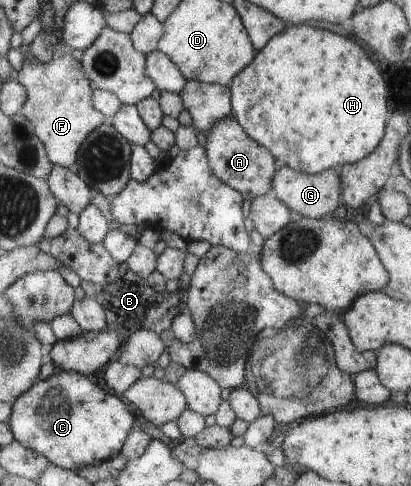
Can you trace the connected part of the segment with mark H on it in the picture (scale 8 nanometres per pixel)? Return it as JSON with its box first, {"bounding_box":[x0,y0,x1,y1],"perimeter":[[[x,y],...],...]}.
{"bounding_box":[229,25,390,175],"perimeter":[[[290,25],[285,32],[279,33],[274,36],[270,43],[262,52],[257,52],[256,58],[250,66],[242,70],[233,83],[229,85],[232,90],[232,107],[234,116],[248,136],[252,140],[256,140],[258,144],[268,148],[272,154],[278,159],[279,163],[288,164],[293,170],[298,172],[309,173],[312,175],[320,174],[332,168],[339,169],[346,164],[354,164],[369,156],[378,148],[385,139],[387,130],[388,116],[390,116],[390,106],[388,106],[388,96],[386,96],[386,80],[384,74],[376,68],[376,64],[368,58],[366,50],[356,44],[350,38],[344,38],[340,34],[328,32],[326,30],[318,30],[307,25]]]}

